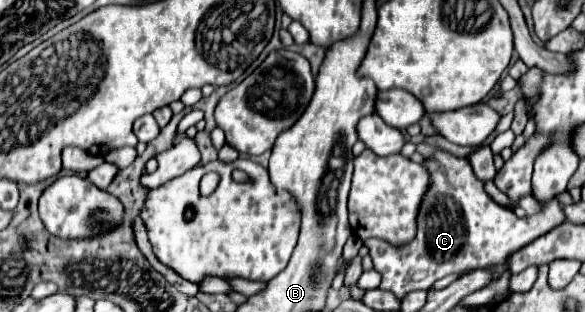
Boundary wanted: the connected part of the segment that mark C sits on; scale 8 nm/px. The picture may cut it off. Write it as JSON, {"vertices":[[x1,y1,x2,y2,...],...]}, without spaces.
{"vertices":[[437,150,433,158,427,158,423,162,423,166,431,174,431,186,425,192,425,198,421,200,421,210,417,214,417,234,413,242,407,242,405,246,393,246,389,242,383,242,381,238,365,240,365,246,369,248,369,254,373,258,373,266,383,274,383,290,393,292,395,296,405,296,413,290,429,290,431,284,435,284,435,280,451,272,485,268,489,264,505,264,511,252,527,246,535,238,543,236,567,220,563,214,563,204,555,198,549,200,537,214,517,218,511,210,505,210,487,196,483,182,475,178,467,158,457,158,445,150]]}

